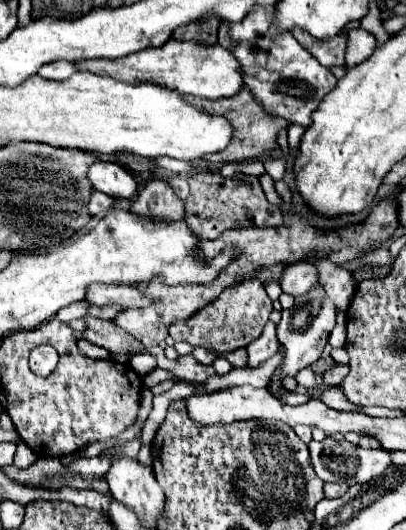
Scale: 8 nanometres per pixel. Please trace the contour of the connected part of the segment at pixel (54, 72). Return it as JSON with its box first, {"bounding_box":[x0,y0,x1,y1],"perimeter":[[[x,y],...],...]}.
{"bounding_box":[38,61,76,79],"perimeter":[[[68,61],[48,63],[46,67],[42,67],[42,71],[38,71],[38,75],[44,79],[64,79],[64,77],[70,77],[72,73],[76,73],[76,65]]]}

